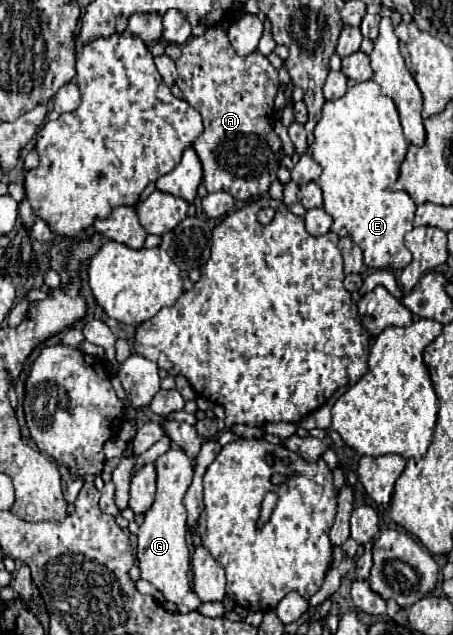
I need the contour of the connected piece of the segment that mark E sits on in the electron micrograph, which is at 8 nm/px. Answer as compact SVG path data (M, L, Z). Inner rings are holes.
M375 81L357 83L349 87L345 97L327 101L323 105L321 119L313 135L315 135L315 141L311 143L311 155L323 167L323 173L317 183L323 191L325 211L333 217L331 231L337 233L339 237L349 237L353 243L357 243L363 249L367 267L373 267L373 269L389 267L389 271L405 269L411 263L411 253L403 243L403 237L413 229L415 203L403 191L389 191L389 187L399 177L399 167L409 147L409 141L403 135L403 127L399 123L399 115L393 99L383 95Z

